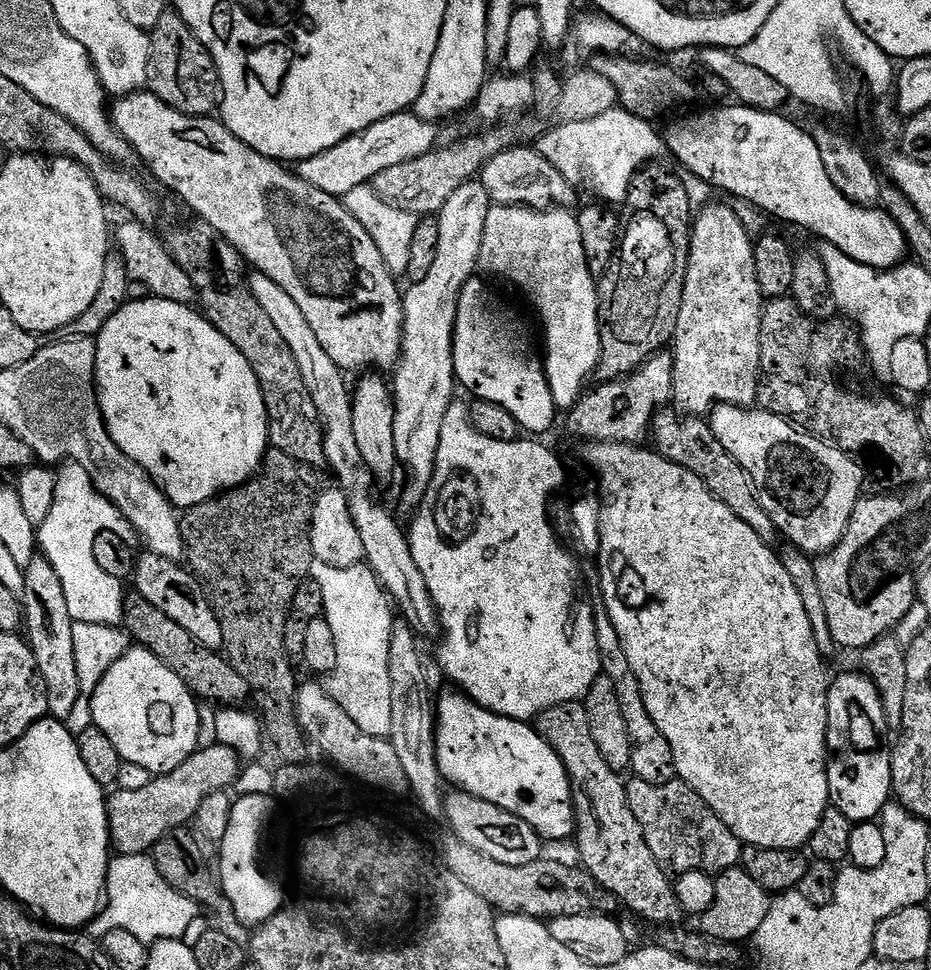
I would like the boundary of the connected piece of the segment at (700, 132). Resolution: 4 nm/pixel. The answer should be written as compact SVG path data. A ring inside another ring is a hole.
M724 106L709 107L712 108L709 112L700 112L697 116L684 116L668 129L663 129L667 155L672 155L685 168L683 171L687 175L697 176L708 184L709 189L721 188L737 196L737 201L751 204L761 213L769 212L796 228L813 232L820 242L838 246L846 258L854 258L854 262L862 262L862 266L891 270L905 259L906 245L898 222L879 206L855 204L844 197L842 190L830 182L830 174L826 174L826 166L822 166L822 154L818 154L816 137L811 131L803 132L780 112L759 112L743 106L720 107Z

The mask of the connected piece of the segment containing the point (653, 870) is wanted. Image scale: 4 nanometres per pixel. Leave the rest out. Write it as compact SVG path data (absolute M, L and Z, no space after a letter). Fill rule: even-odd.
M583 703L550 706L536 717L534 727L536 733L558 754L558 758L562 758L562 766L566 766L566 774L572 783L572 801L576 807L574 845L580 851L579 863L607 895L609 892L617 896L634 915L649 920L652 926L679 925L685 919L685 914L682 906L678 906L673 881L666 869L656 861L654 854L650 854L650 846L646 846L642 826L638 826L638 818L634 818L634 810L630 810L628 805L628 790L621 773L606 766L606 758L598 754L598 745L594 743L594 734L590 734L590 718L586 718Z

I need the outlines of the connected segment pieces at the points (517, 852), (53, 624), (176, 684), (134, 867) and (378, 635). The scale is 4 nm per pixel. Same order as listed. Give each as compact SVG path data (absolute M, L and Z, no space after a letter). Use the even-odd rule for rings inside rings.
M453 791L445 799L444 815L447 827L455 832L458 838L462 838L466 846L474 846L474 850L482 850L482 854L490 854L494 862L506 862L506 866L526 866L530 862L541 859L542 841L535 828L522 822L522 818L482 798L474 798L474 794Z
M43 554L36 555L30 566L24 568L22 607L26 639L38 662L38 670L42 670L42 682L46 682L48 716L66 722L79 700L77 659L74 658L73 643L74 621L70 618L70 609L66 607L66 593L62 590L62 581Z
M132 646L128 651L122 654L120 658L108 670L105 676L97 683L97 688L91 696L91 709L93 712L92 723L98 729L102 730L102 734L106 734L106 738L110 738L110 742L114 742L114 750L118 750L121 761L134 766L142 766L146 770L150 770L153 776L161 776L170 770L178 770L178 766L182 766L182 762L186 762L186 758L190 754L194 754L199 748L199 710L201 705L193 696L190 688L168 665L164 665L162 661L155 656L150 650Z
M117 855L109 859L103 906L87 925L86 932L95 940L102 940L116 929L127 930L147 944L178 940L183 939L187 927L199 919L201 912L201 905L174 890L162 878L149 855Z
M313 559L310 578L318 582L324 599L324 619L330 622L334 630L334 642L338 642L338 666L327 677L326 687L329 694L354 718L366 734L390 737L390 638L394 623L394 608L390 603L380 581L372 573L367 563L355 564L349 568L326 566L326 562Z

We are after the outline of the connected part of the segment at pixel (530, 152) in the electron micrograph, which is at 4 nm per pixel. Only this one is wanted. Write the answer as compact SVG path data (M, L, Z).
M517 146L494 154L490 162L484 164L478 177L480 184L486 186L486 194L493 205L501 208L539 208L541 210L557 207L571 209L576 200L577 189L564 177L563 171L556 168L532 146Z

